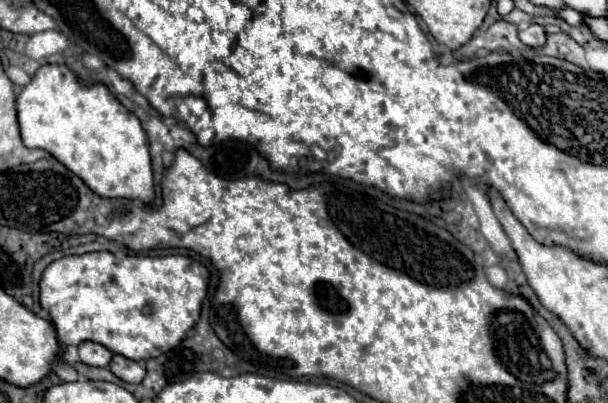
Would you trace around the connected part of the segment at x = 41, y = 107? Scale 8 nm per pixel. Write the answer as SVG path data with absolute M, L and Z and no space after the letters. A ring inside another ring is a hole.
M44 64L16 98L18 124L28 148L48 150L102 198L154 200L154 178L146 132L106 86L82 86L68 66Z

